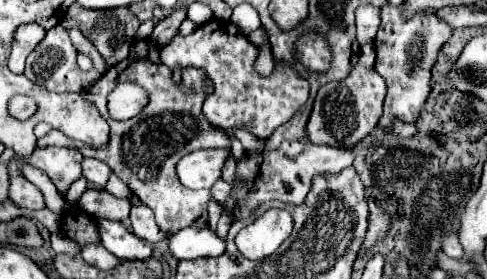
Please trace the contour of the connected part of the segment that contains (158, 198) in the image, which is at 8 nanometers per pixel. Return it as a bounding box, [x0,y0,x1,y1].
[36,38,230,232]

